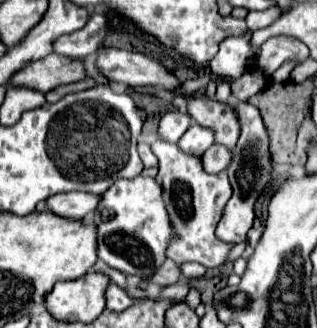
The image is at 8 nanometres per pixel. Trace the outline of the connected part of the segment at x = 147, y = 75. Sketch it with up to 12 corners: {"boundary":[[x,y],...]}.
{"boundary":[[105,49],[97,67],[127,87],[181,81],[159,61],[125,49]]}

